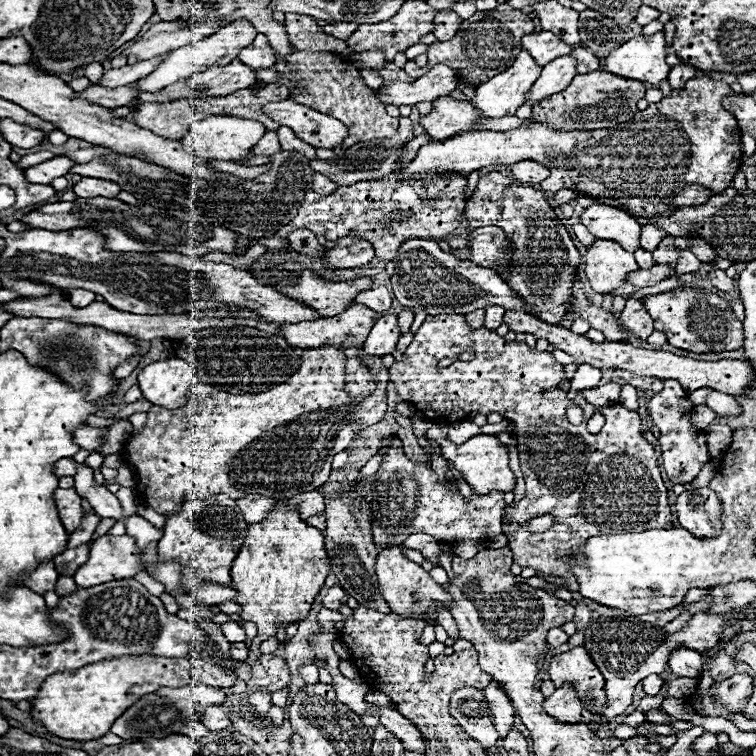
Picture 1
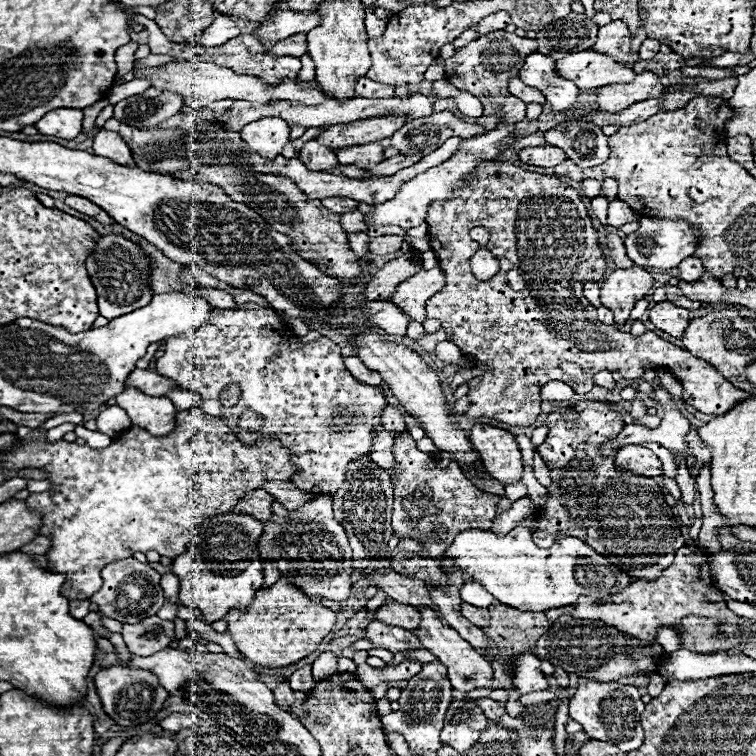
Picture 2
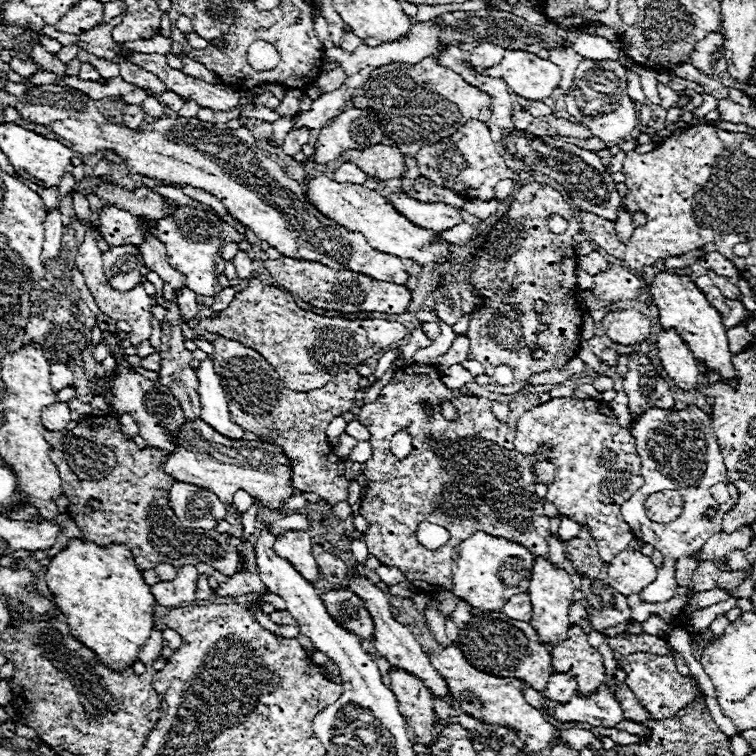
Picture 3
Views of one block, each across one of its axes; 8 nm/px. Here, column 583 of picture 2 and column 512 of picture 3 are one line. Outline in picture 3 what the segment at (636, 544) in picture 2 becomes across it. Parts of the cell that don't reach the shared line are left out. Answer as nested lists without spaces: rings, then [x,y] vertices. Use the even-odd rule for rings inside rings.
[[[418,366],[416,368],[404,368],[396,372],[380,392],[380,396],[372,402],[360,408],[358,420],[368,428],[370,432],[370,444],[372,444],[372,458],[362,464],[362,472],[368,480],[368,492],[364,502],[358,508],[358,514],[362,514],[368,522],[368,530],[364,534],[368,552],[376,556],[382,564],[386,566],[396,566],[402,570],[402,574],[414,582],[422,580],[434,586],[440,586],[444,590],[454,588],[452,580],[452,554],[454,546],[462,542],[466,536],[474,534],[476,530],[484,530],[492,536],[502,536],[512,542],[518,542],[526,546],[534,556],[546,556],[548,558],[548,528],[550,528],[550,518],[544,514],[542,502],[536,496],[536,476],[532,472],[532,462],[536,458],[546,458],[544,452],[538,454],[522,454],[514,448],[514,432],[516,432],[516,422],[518,418],[530,410],[532,406],[538,406],[538,396],[536,394],[524,394],[516,396],[516,414],[512,412],[512,418],[508,424],[500,424],[490,406],[488,398],[476,398],[476,396],[456,396],[456,390],[446,388],[446,384],[440,380],[440,374],[436,366]],[[440,398],[450,400],[458,412],[460,420],[456,424],[446,422],[436,410],[436,404]],[[400,430],[408,430],[412,436],[412,452],[404,458],[398,460],[390,452],[390,440],[394,434]],[[420,522],[432,522],[438,526],[444,526],[450,532],[450,540],[446,545],[438,550],[426,550],[418,538],[416,530]]]

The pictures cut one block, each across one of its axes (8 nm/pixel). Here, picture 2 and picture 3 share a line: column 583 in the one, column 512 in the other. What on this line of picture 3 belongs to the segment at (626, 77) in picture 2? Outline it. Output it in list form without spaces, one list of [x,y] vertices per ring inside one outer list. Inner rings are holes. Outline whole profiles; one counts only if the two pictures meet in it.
[[[522,50],[506,52],[500,64],[488,68],[488,76],[502,78],[516,94],[528,100],[550,98],[562,80],[556,64]]]

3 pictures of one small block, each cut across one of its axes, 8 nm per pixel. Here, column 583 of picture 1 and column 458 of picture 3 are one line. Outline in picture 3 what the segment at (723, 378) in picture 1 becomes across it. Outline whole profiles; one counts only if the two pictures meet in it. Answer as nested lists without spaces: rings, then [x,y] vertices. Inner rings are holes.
[[[464,334],[456,336],[456,340],[450,346],[450,350],[436,358],[436,364],[444,366],[444,368],[450,368],[452,364],[460,364],[460,362],[468,360],[468,346],[470,346],[470,342],[468,342],[468,338]]]

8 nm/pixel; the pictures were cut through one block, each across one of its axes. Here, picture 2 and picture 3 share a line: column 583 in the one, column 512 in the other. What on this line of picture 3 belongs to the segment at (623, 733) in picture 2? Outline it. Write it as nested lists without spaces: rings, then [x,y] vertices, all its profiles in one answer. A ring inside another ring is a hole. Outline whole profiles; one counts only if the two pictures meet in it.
[[[448,646],[440,652],[430,654],[430,662],[438,670],[438,674],[442,674],[442,678],[448,682],[452,698],[458,704],[464,704],[460,708],[466,714],[470,714],[478,720],[484,720],[488,724],[512,726],[512,730],[518,734],[518,738],[526,744],[526,752],[540,752],[540,750],[548,748],[554,740],[564,740],[570,748],[576,748],[576,750],[582,750],[584,746],[594,748],[594,750],[602,748],[602,742],[598,742],[590,730],[584,730],[584,728],[562,728],[562,730],[558,730],[556,726],[546,722],[542,718],[542,714],[524,700],[524,696],[520,692],[520,684],[524,684],[524,682],[520,682],[518,678],[498,678],[498,676],[476,670],[466,660],[462,650],[458,650],[456,646]]]

